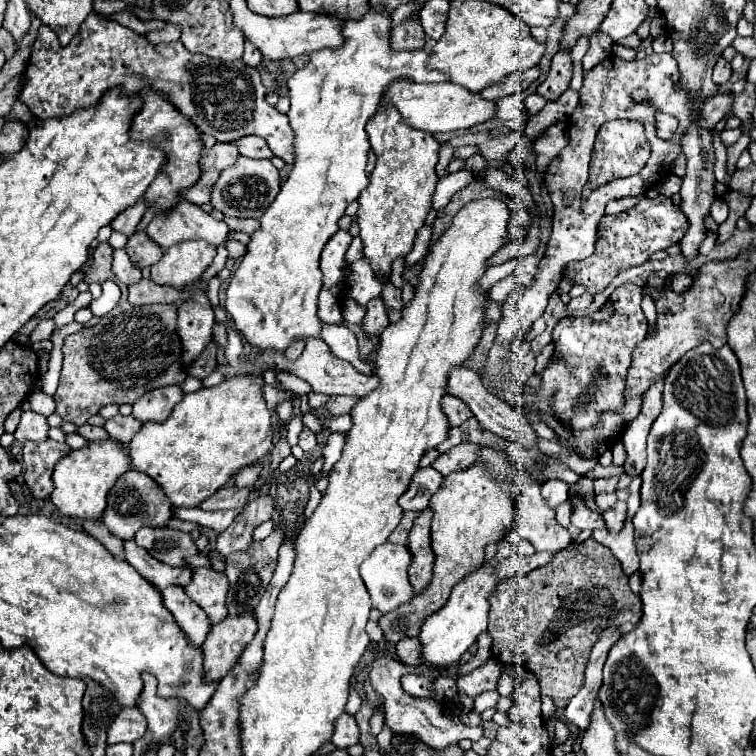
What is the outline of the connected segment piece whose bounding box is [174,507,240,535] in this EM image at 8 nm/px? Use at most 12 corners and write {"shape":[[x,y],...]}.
{"shape":[[174,509],[174,517],[212,529],[232,525],[238,511]]}

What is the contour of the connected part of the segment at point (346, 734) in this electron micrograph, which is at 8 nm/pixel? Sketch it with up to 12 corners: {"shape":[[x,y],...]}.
{"shape":[[348,713],[338,717],[332,743],[350,747],[360,743],[360,729]]}

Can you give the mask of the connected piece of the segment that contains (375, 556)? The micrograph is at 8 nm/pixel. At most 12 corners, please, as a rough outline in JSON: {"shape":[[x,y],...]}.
{"shape":[[384,543],[362,563],[372,607],[408,603],[406,545]]}

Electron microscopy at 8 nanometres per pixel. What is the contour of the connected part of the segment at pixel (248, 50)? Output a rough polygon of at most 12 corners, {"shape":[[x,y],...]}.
{"shape":[[246,43],[242,61],[258,67],[260,53],[252,43]]}

